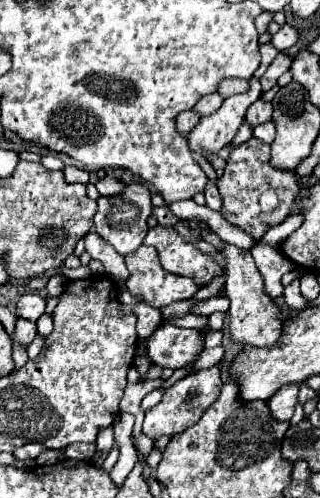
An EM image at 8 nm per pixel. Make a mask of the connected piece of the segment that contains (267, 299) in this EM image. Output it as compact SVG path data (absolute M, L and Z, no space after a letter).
M227 244L221 248L225 260L227 260L227 282L225 282L225 296L231 300L229 306L229 330L231 330L231 340L241 344L241 346L255 346L255 348L265 348L277 344L283 328L283 318L281 318L281 306L265 292L265 282L263 276L259 274L251 252L239 250L237 246Z

